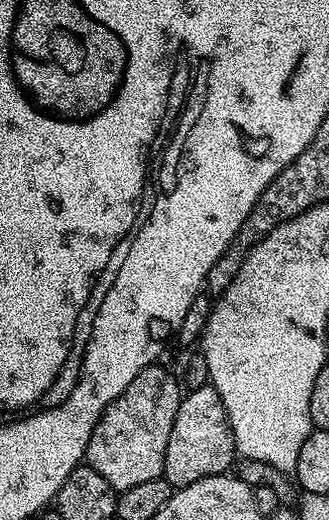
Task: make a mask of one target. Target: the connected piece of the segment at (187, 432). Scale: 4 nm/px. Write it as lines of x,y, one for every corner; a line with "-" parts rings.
206,383
200,388
185,391
180,397
178,414
174,418
174,430
170,430
170,442
166,446
163,479
173,489
198,482
198,478
222,476
237,459
236,443
232,437
232,427
226,414
226,406
218,390

